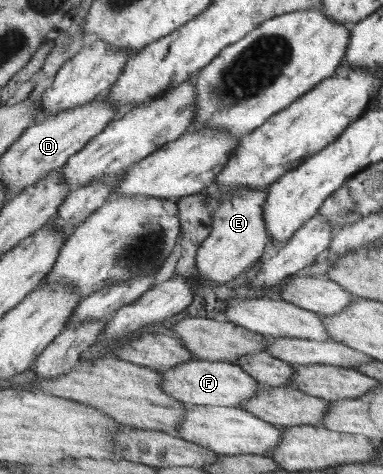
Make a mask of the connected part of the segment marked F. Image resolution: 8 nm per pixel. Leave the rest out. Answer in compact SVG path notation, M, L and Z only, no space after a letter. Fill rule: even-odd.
M192 359L161 373L165 379L163 388L176 399L193 405L212 405L220 407L243 407L243 403L255 397L261 390L260 383L242 367L229 362L210 362Z

